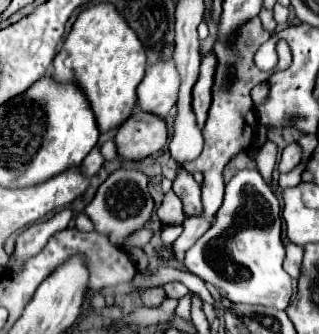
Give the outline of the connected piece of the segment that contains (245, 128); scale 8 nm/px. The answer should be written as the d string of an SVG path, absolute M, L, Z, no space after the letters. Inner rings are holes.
M253 17L249 23L243 23L241 27L237 27L237 31L233 33L233 37L229 41L221 41L217 39L217 43L213 45L213 53L217 57L217 69L215 69L215 83L213 83L213 103L209 109L209 117L207 123L203 127L203 137L205 137L205 147L201 151L201 155L189 163L183 163L183 167L189 173L201 171L205 175L205 181L201 185L201 201L203 201L203 209L201 215L197 217L189 217L183 221L183 235L173 243L175 249L175 257L177 261L183 265L185 261L185 253L187 249L191 249L195 245L195 241L211 227L211 221L217 213L217 209L223 203L223 193L225 193L225 181L223 181L223 169L225 165L237 157L241 151L249 149L253 143L253 135L257 131L257 117L253 113L253 101L251 101L251 89L263 81L269 79L269 75L273 71L261 71L257 69L257 65L253 63L253 55L257 53L257 49L271 37L269 31L263 29L261 19Z

